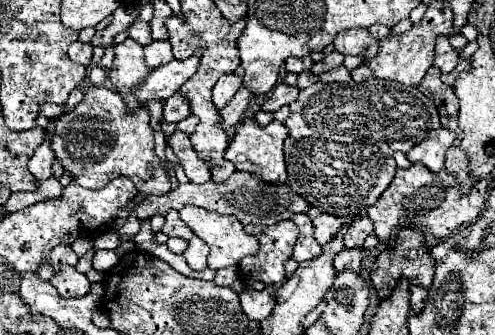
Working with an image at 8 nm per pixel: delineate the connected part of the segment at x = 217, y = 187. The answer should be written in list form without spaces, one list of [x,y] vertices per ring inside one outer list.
[[[234,171],[230,179],[226,179],[224,183],[216,183],[216,181],[206,181],[202,185],[196,185],[196,183],[184,183],[184,185],[178,185],[176,189],[172,189],[170,193],[166,195],[148,195],[142,203],[134,205],[134,201],[122,209],[114,221],[114,229],[118,229],[124,219],[128,217],[128,211],[130,207],[136,209],[136,215],[140,221],[144,219],[150,219],[152,215],[156,213],[162,213],[166,215],[168,209],[176,209],[180,211],[184,205],[196,205],[196,207],[204,207],[204,209],[210,209],[210,211],[218,211],[218,213],[226,213],[226,215],[234,215],[238,221],[242,221],[244,225],[248,223],[262,223],[262,225],[272,225],[272,223],[278,223],[278,221],[284,221],[284,219],[290,219],[292,213],[310,213],[312,205],[308,205],[302,197],[298,197],[296,193],[292,193],[292,189],[284,185],[268,185],[264,181],[260,181],[256,175],[250,175],[250,173],[244,173],[244,171]]]

